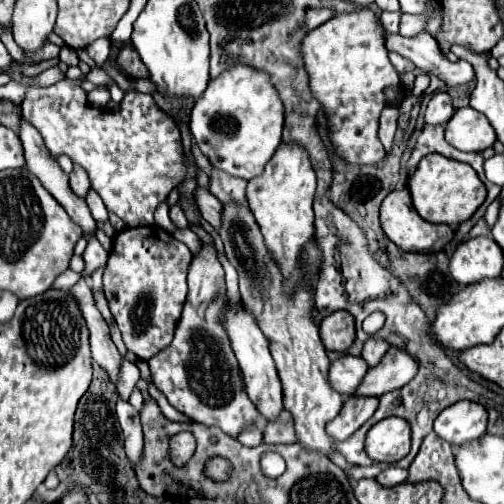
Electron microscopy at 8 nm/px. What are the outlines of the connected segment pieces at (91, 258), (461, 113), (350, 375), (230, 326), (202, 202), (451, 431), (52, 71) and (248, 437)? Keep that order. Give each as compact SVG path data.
M96 231L90 235L90 241L88 241L88 247L86 247L86 251L84 251L84 261L86 261L86 267L84 267L84 271L82 271L82 275L84 277L90 277L92 275L92 271L94 269L98 269L98 267L102 267L102 265L106 265L106 261L108 261L108 251L106 249L102 249L102 245L100 245L100 241L96 239Z
M462 107L446 125L446 141L460 151L484 151L494 145L496 133L482 113Z
M344 355L330 365L330 385L340 395L354 395L368 369L370 367L362 357Z
M228 305L226 317L224 317L224 327L228 331L232 349L234 349L236 357L238 357L238 363L240 363L240 369L242 369L242 375L244 375L244 385L246 385L250 401L256 405L256 409L260 411L260 415L266 421L274 421L280 415L280 411L284 409L284 405L282 405L280 379L278 379L276 365L274 365L274 359L272 359L270 349L268 349L268 339L264 337L264 333L256 325L254 317L248 311L244 311L242 307L238 311L232 311L230 305Z
M196 187L194 199L196 199L196 205L198 205L198 209L200 209L200 215L218 231L218 229L220 229L222 203L210 193L208 187Z
M458 401L446 407L434 421L434 431L438 437L458 447L466 441L478 439L486 433L488 411L474 401Z
M50 67L46 71L42 71L40 75L32 77L32 85L54 85L58 81L62 81L66 75L64 71L60 71L60 67Z
M250 427L250 429L246 429L246 433L238 435L238 441L246 447L258 447L262 443L262 433L258 429Z

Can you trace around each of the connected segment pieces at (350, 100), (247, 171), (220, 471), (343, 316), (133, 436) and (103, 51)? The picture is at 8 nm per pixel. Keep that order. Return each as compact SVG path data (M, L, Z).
M360 9L334 15L304 37L302 55L310 89L326 111L330 137L338 155L350 165L374 165L382 161L386 151L378 139L378 119L388 105L384 89L400 85L400 77L388 59L386 31L374 11Z
M236 63L230 69L226 69L226 73L220 73L216 79L210 79L206 93L194 103L190 115L190 131L202 153L208 157L208 161L214 167L234 177L242 177L246 181L258 177L264 171L264 165L270 161L270 157L274 155L276 147L282 141L282 125L284 125L284 105L280 101L276 85L272 83L272 77L266 71L242 63Z
M212 457L210 461L206 461L206 467L204 467L206 475L212 479L212 481L226 481L230 477L230 463L224 461L224 457Z
M336 311L322 319L320 337L328 351L346 351L354 343L354 317L346 311Z
M118 399L116 403L116 417L120 421L122 433L124 433L124 449L132 465L138 465L142 459L142 425L138 411L124 399Z
M98 39L98 41L94 41L92 45L86 47L86 51L88 51L90 59L96 63L96 67L102 67L104 59L108 57L108 45L110 45L110 43L108 43L106 39Z

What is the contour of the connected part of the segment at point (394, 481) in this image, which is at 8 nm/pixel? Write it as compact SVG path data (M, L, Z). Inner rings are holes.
M389 466L387 469L381 472L376 480L383 487L393 487L404 482L408 477L408 470L399 468L397 466Z

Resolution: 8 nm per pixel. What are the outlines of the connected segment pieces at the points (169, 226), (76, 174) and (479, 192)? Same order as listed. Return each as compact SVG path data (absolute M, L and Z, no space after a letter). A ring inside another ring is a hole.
M167 201L162 202L154 213L155 223L158 223L162 229L166 231L174 231L174 223L170 221L169 217L169 207Z
M74 165L74 171L70 173L70 187L76 195L80 197L86 197L88 189L90 189L90 179L88 179L88 173L80 167L80 165Z
M430 153L418 163L418 169L410 175L408 187L416 211L430 223L460 225L462 221L468 221L486 199L486 187L470 165L442 157L438 153Z

